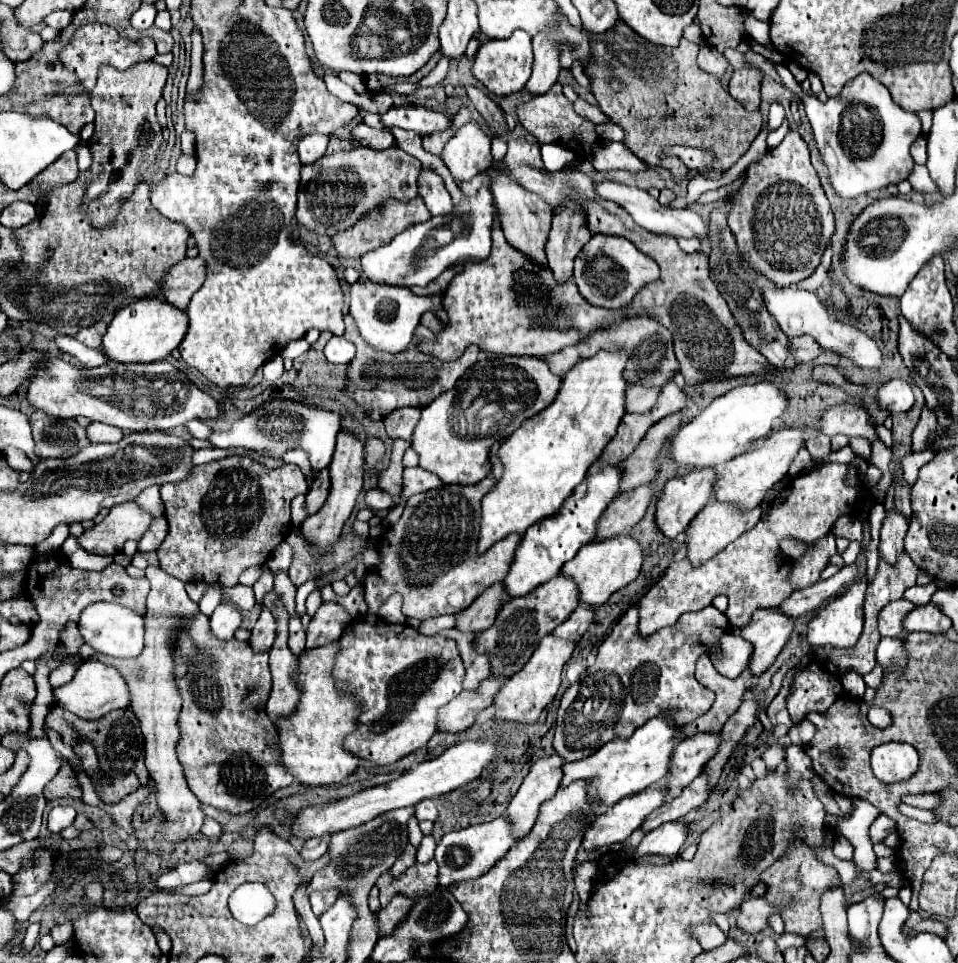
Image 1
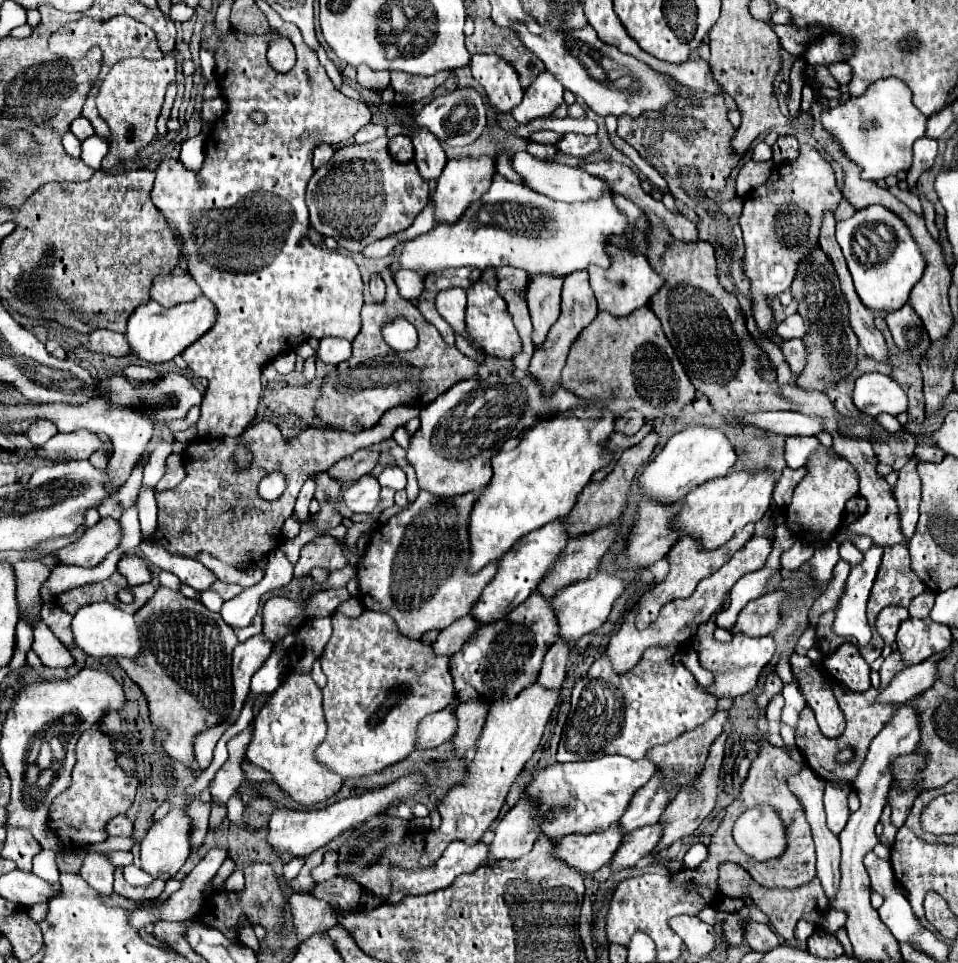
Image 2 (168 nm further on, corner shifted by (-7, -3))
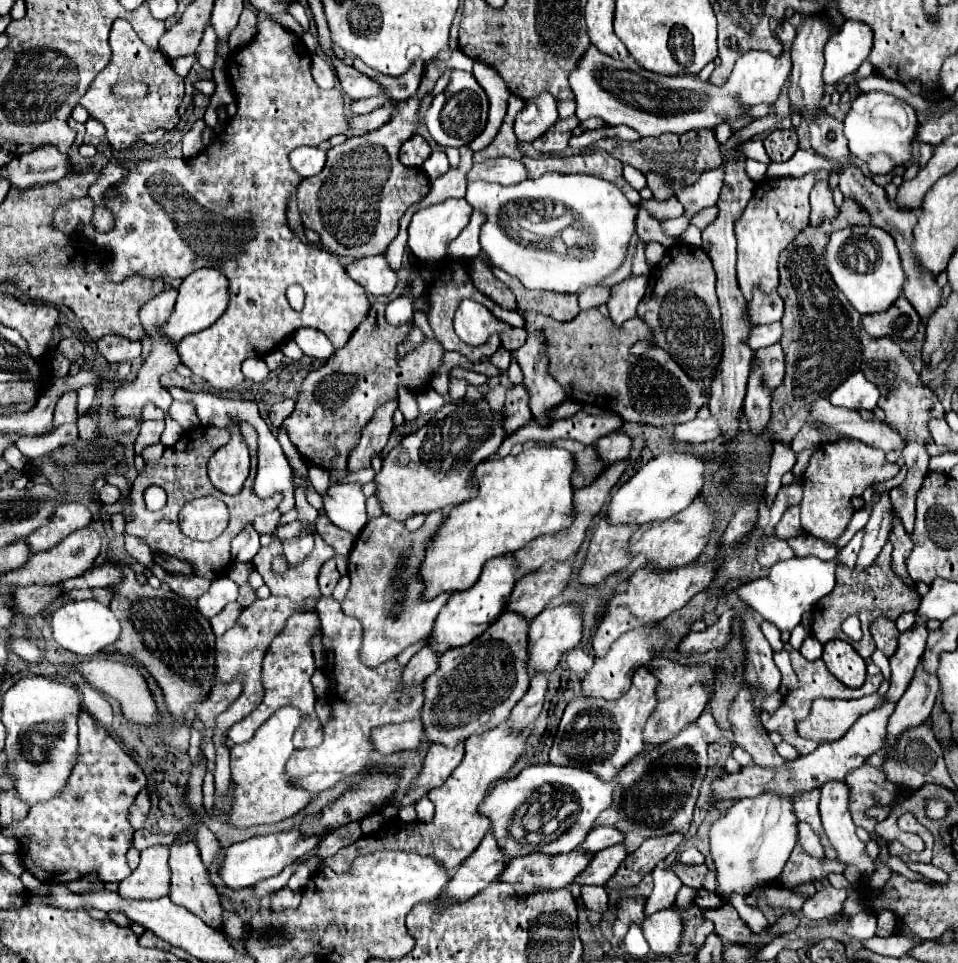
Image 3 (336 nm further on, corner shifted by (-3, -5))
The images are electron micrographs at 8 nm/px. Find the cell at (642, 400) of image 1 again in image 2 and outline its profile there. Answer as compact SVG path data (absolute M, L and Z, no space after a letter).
M628 411L616 419L614 431L624 433L624 435L634 435L642 425L644 425L644 417L638 411Z

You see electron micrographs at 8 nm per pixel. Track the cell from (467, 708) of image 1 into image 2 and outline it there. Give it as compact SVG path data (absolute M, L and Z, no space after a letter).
M452 709L436 711L424 717L416 729L416 749L432 749L456 733L456 717Z

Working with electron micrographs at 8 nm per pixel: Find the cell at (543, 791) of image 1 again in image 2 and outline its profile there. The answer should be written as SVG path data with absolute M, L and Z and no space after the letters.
M522 799L500 819L496 835L490 843L486 865L494 865L504 859L514 861L532 849L534 841L538 839L534 815L536 809L532 809L532 805Z

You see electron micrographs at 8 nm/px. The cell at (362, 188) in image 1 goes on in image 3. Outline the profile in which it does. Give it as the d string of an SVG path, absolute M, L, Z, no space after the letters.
M410 97L398 105L396 113L384 127L380 127L372 133L354 135L346 143L332 147L328 151L328 161L326 161L324 169L318 175L308 177L300 183L296 197L298 197L298 209L302 215L304 227L320 233L320 239L322 239L322 245L326 251L340 255L340 257L350 257L350 259L384 253L386 247L398 235L398 225L400 225L402 215L408 211L410 205L422 201L426 197L430 183L428 183L428 177L424 175L424 171L422 169L416 171L416 167L406 167L398 159L398 151L400 151L402 143L406 139L410 139L412 133L416 133L418 105L420 105L420 101L416 97Z

